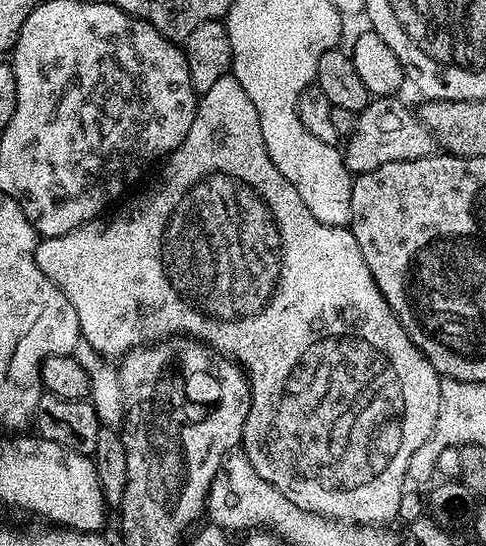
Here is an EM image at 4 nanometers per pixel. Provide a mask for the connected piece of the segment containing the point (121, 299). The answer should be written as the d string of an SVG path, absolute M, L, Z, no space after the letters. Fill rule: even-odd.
M233 74L219 78L208 91L198 96L198 109L188 135L174 152L165 157L162 166L158 181L143 196L132 197L126 204L126 212L95 218L63 236L39 239L34 255L36 266L40 266L44 275L66 295L68 302L72 302L72 310L76 310L76 318L80 322L81 339L107 358L121 358L131 348L150 346L177 337L174 336L177 332L183 332L186 335L183 337L205 342L214 351L229 356L246 373L250 382L250 409L244 422L240 448L246 453L248 462L252 462L252 470L256 470L264 482L280 490L288 502L296 502L300 510L325 516L327 520L351 526L382 526L378 524L397 521L401 496L408 484L412 454L428 442L438 421L442 380L438 371L423 358L412 338L408 338L384 294L380 294L349 227L331 228L329 224L320 223L312 210L308 210L308 206L298 199L296 186L292 186L292 182L276 170L268 158L264 134L260 134L260 114L256 114L252 98L248 98L244 86L236 82ZM350 343L375 348L378 360L350 360L350 348L346 345Z

